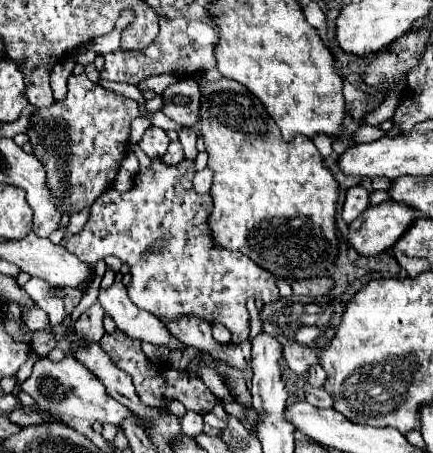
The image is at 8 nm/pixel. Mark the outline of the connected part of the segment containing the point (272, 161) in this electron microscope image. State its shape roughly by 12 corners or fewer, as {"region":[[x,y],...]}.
{"region":[[204,84],[214,242],[334,266],[338,182],[242,84]]}

